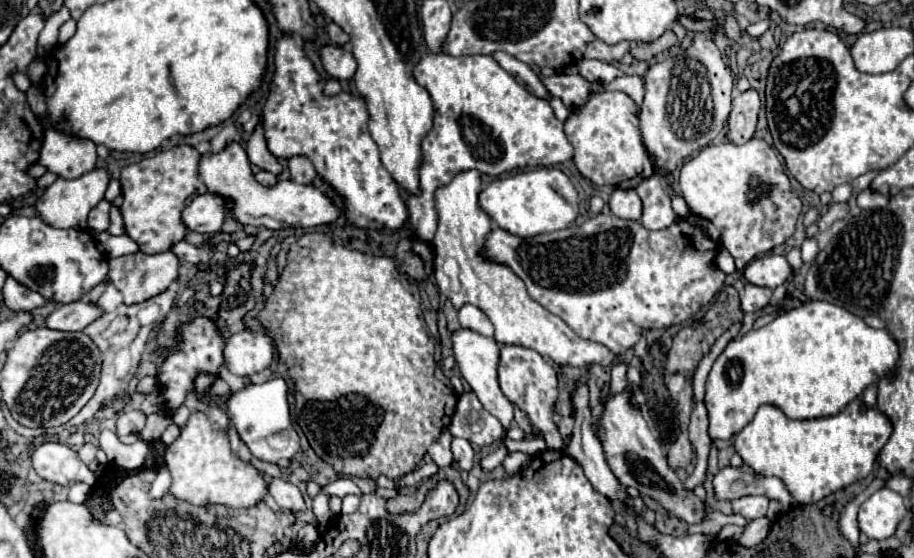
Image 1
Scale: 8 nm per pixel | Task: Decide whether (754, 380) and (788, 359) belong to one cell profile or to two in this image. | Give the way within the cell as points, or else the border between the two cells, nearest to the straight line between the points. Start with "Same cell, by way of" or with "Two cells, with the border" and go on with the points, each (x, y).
Same cell, by way of (771, 371)

